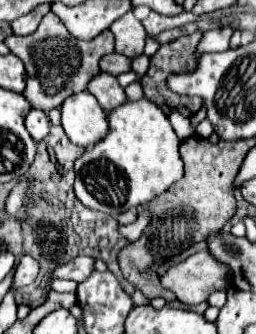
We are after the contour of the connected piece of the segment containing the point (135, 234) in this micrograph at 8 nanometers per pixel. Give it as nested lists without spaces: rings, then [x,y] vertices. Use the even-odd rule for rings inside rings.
[[[141,214],[133,224],[129,224],[129,226],[119,226],[119,232],[121,232],[123,238],[127,238],[129,242],[135,242],[135,240],[143,234],[143,230],[147,228],[147,224],[149,224],[149,218],[147,218],[145,214]]]

